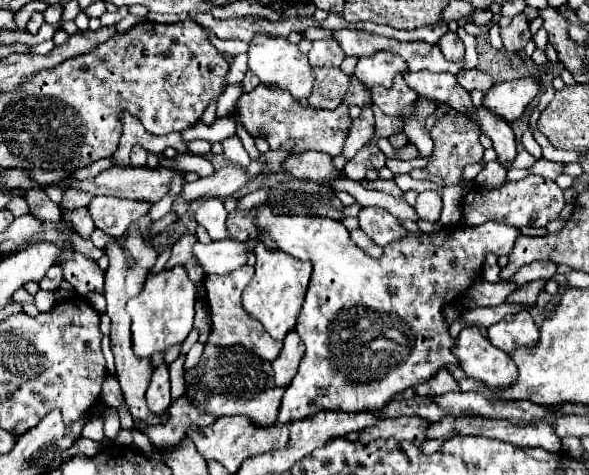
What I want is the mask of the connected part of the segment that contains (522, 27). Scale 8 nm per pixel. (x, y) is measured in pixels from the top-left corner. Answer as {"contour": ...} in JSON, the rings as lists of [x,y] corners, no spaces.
{"contour":[[[514,17],[508,27],[502,27],[500,37],[502,37],[502,41],[504,41],[506,51],[510,51],[510,53],[522,51],[524,45],[532,39],[528,19],[526,19],[526,17]]]}

